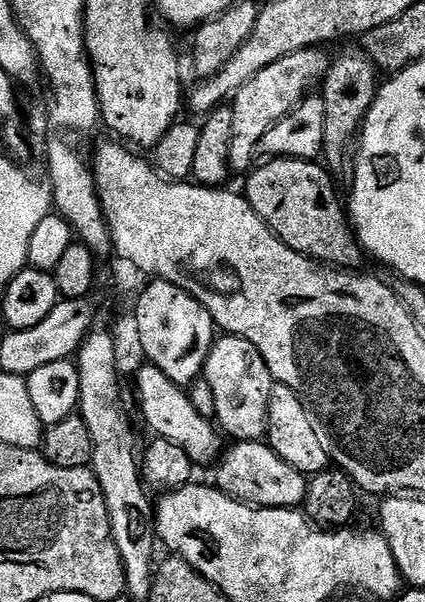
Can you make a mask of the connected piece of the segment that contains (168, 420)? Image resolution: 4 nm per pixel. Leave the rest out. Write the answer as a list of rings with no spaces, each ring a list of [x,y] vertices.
[[[142,363],[137,372],[137,398],[141,406],[141,416],[147,427],[153,431],[154,437],[175,442],[175,446],[187,450],[191,462],[195,466],[201,464],[216,465],[223,455],[221,448],[222,433],[213,420],[205,420],[195,406],[191,406],[189,393],[180,384],[173,384],[163,370],[159,370],[151,363]]]

